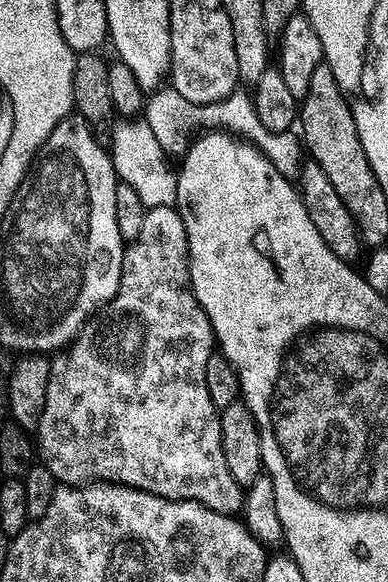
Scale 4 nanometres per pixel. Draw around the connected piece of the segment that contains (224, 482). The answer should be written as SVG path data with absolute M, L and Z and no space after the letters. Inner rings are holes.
M175 206L147 208L140 239L129 242L122 254L122 278L118 293L106 306L101 317L102 322L94 319L87 324L74 338L65 355L55 356L51 360L44 415L40 417L36 430L36 449L40 454L41 464L45 465L48 471L52 471L55 482L63 485L126 485L130 489L142 489L146 493L167 497L173 501L195 501L217 513L237 514L244 500L244 489L236 483L236 479L232 479L232 471L228 471L228 463L224 463L224 447L220 443L220 410L215 407L208 395L208 383L204 383L206 364L216 351L214 332L208 315L204 315L200 303L190 290L188 239L184 231L184 219L178 214Z

